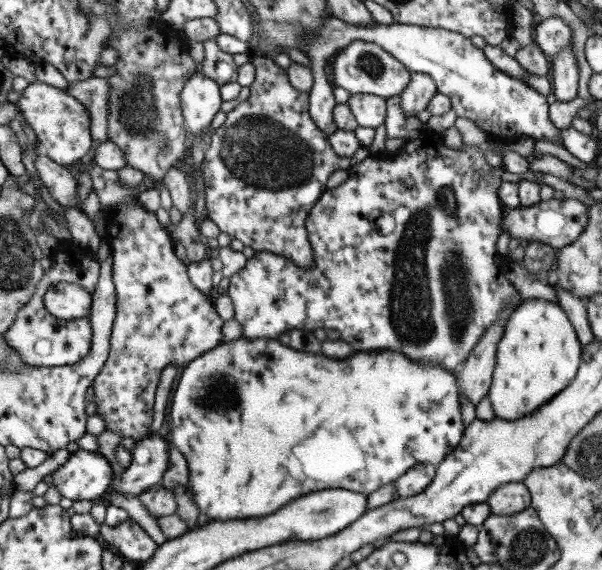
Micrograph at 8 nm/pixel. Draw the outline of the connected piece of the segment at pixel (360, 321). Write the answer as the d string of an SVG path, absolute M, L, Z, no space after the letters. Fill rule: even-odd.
M426 128L419 136L408 139L399 152L386 152L381 158L375 161L374 154L365 157L361 162L351 165L347 171L349 178L331 190L325 190L319 201L312 208L309 215L307 228L309 239L315 251L315 266L313 268L301 268L292 262L291 259L283 258L281 255L270 254L268 251L259 251L248 260L247 266L231 277L230 287L227 294L235 303L234 318L241 322L244 336L249 340L260 338L277 339L281 334L290 330L313 331L316 328L331 328L341 334L355 351L380 353L393 350L397 354L405 354L413 362L429 362L433 366L441 366L449 373L456 373L464 362L475 350L477 342L492 324L500 317L500 310L507 305L513 307L521 304L522 298L515 288L506 280L505 273L508 271L507 264L503 264L501 256L496 251L496 241L501 233L501 215L499 207L499 188L501 173L504 171L503 163L498 167L492 167L485 162L483 153L476 146L462 145L458 149L447 146L438 139L438 134ZM380 214L390 214L395 220L395 234L378 234L373 231L374 220Z

